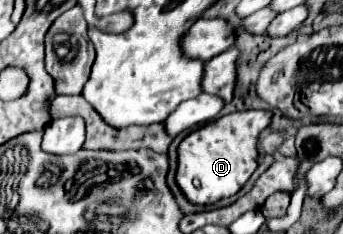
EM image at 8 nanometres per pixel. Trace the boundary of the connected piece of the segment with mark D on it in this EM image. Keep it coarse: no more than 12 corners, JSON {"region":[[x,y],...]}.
{"region":[[270,112],[192,130],[176,184],[192,204],[236,194],[256,170]]}

